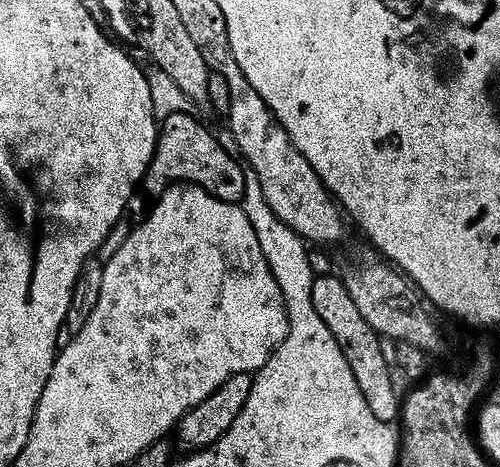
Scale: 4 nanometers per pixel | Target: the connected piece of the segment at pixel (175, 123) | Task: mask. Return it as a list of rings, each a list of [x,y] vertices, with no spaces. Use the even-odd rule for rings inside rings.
[[[181,112],[163,119],[156,155],[142,183],[143,193],[145,190],[150,196],[149,199],[155,200],[161,198],[171,186],[187,184],[200,186],[206,193],[213,194],[223,202],[243,203],[248,182],[250,186],[245,167],[237,161],[233,151],[228,151],[194,115],[192,112]]]

